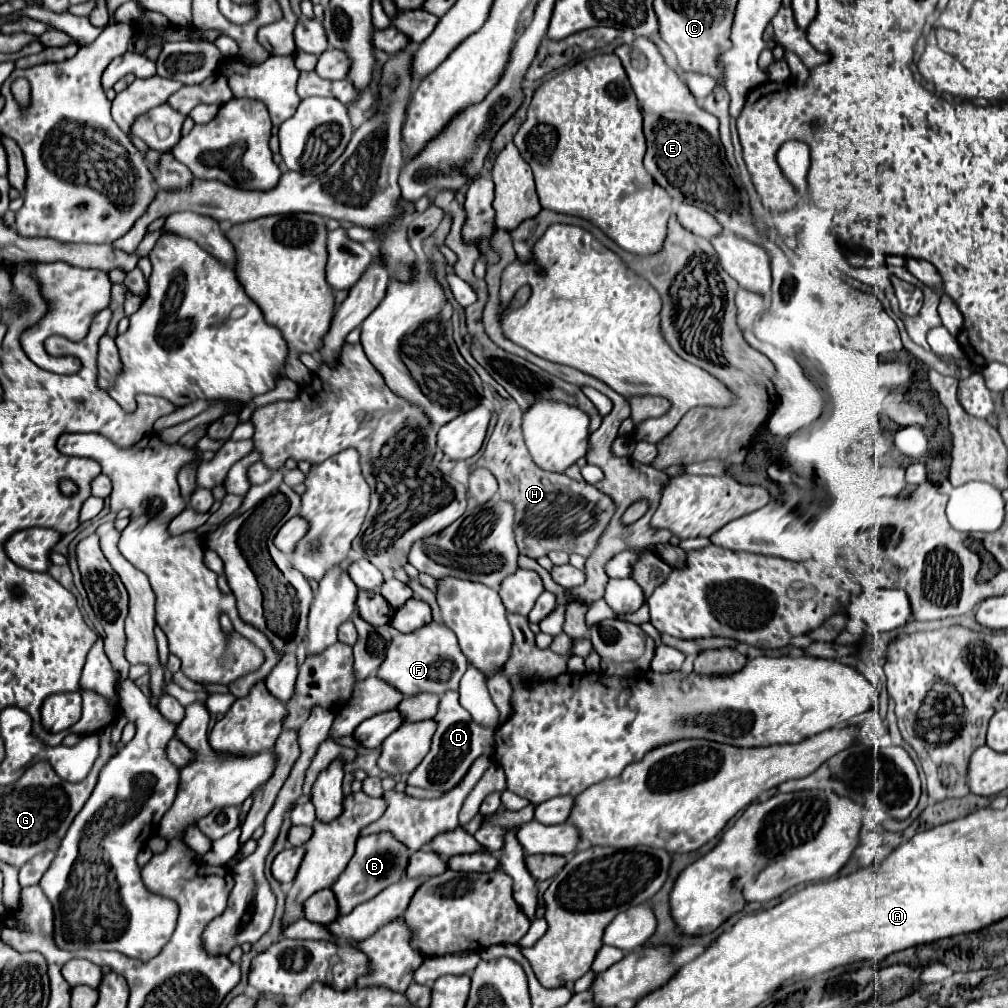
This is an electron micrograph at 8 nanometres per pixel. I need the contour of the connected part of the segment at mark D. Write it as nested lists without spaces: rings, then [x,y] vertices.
[[[445,692],[441,696],[435,720],[437,720],[439,726],[437,726],[437,732],[433,736],[431,750],[421,760],[421,764],[409,774],[407,784],[427,788],[427,790],[435,790],[435,792],[447,792],[455,784],[459,784],[459,780],[463,780],[463,776],[467,774],[467,770],[475,762],[475,758],[493,752],[495,728],[487,728],[487,726],[473,722],[471,714],[459,704],[457,692]]]

